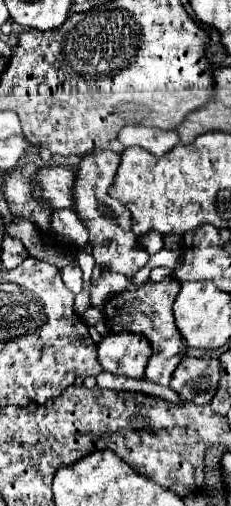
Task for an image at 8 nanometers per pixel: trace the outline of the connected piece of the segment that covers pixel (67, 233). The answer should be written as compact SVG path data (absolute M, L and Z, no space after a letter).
M73 208L55 210L55 214L51 216L51 230L59 234L65 242L71 242L75 246L85 246L89 240L87 228L83 226Z

